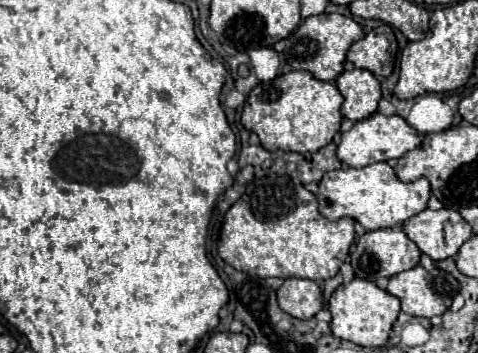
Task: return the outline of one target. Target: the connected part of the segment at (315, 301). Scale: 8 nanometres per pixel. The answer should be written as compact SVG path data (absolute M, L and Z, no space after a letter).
M286 278L284 284L276 292L278 306L300 320L312 318L318 310L324 308L322 290L314 280L302 278Z

